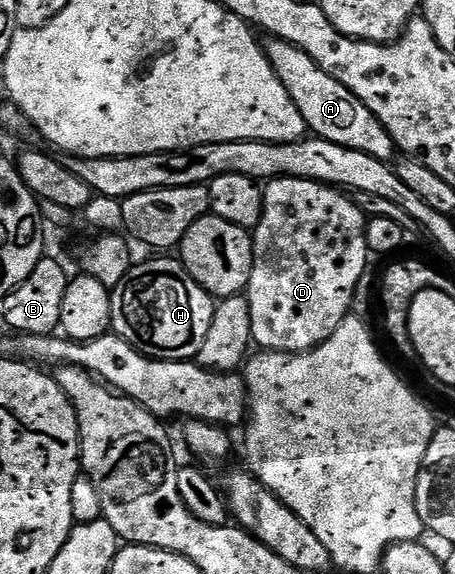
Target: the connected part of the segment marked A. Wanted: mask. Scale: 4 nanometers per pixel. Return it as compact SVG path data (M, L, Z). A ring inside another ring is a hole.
M271 37L269 41L264 46L266 59L270 61L288 96L292 96L311 135L332 140L332 144L340 144L356 152L368 152L368 156L384 163L389 163L395 157L396 147L392 136L383 128L380 120L372 116L370 109L352 92L348 92L344 84L340 84L340 80L324 72L324 68L320 68L316 60L312 60L312 56L308 56L300 48L276 37Z

